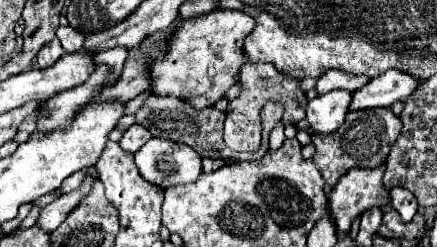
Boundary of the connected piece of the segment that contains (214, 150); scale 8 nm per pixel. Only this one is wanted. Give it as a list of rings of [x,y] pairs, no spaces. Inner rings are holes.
[[[150,96],[144,106],[138,110],[136,114],[136,122],[144,128],[148,128],[156,138],[164,138],[164,140],[172,140],[172,142],[180,142],[186,144],[190,148],[194,148],[202,158],[212,158],[212,160],[260,160],[269,150],[269,136],[274,124],[282,120],[282,112],[284,106],[280,102],[268,102],[261,109],[262,141],[259,150],[256,152],[232,152],[224,140],[222,140],[222,126],[224,126],[224,112],[216,110],[216,108],[204,108],[204,110],[196,110],[192,108],[188,102],[180,100],[180,98],[172,98],[172,96]]]

